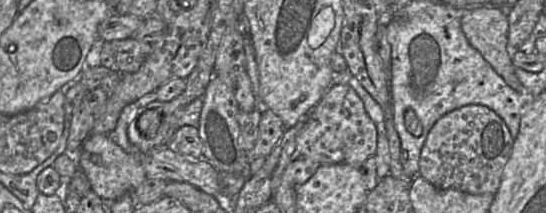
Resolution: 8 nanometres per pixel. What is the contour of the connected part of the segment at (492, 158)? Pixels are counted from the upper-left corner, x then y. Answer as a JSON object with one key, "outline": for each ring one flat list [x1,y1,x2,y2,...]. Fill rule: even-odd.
{"outline":[[483,105,461,107,442,116,429,131,420,154,419,175,438,189,495,195,510,157,513,141,507,125,493,110]]}

